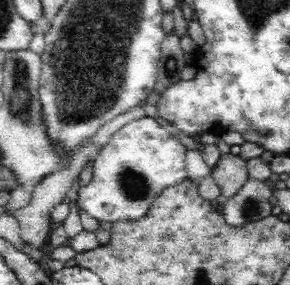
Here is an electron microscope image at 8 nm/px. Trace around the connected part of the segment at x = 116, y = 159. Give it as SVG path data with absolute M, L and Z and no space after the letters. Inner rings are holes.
M145 116L126 122L92 160L92 176L77 192L78 212L88 214L103 225L144 219L164 190L178 186L188 178L186 152L180 140L154 118Z

